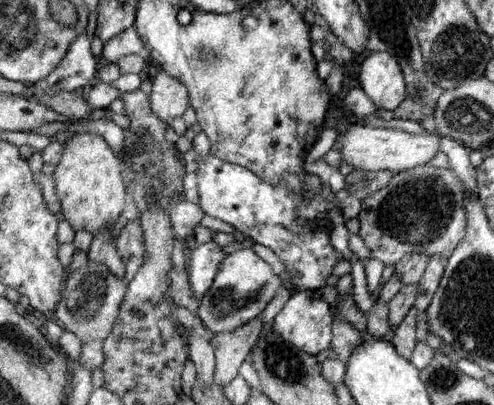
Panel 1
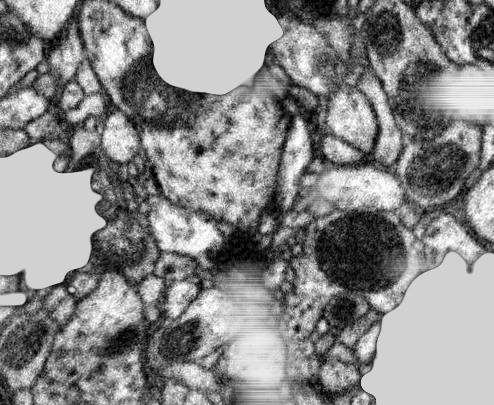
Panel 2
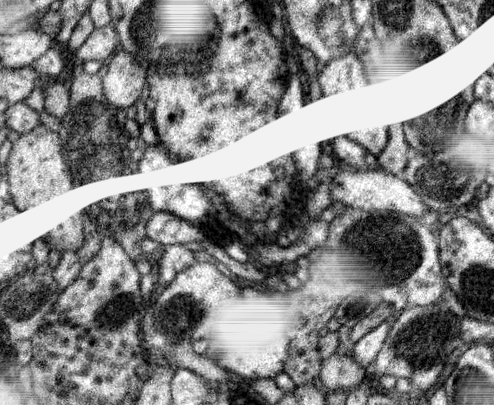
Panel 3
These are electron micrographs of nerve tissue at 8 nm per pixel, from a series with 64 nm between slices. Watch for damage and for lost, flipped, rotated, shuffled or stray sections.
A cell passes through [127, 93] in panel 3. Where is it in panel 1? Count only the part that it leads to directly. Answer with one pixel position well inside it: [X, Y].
[169, 97]

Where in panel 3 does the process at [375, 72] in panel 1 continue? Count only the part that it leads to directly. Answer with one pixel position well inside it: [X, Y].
[345, 83]

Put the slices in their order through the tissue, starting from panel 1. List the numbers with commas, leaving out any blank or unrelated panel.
1, 2, 3

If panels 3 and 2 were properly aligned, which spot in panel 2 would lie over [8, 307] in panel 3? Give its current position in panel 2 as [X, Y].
[2, 359]

